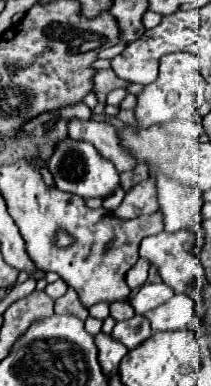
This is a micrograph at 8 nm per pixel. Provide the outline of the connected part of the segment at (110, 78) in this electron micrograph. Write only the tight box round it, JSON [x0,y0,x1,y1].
[94,68,130,104]

